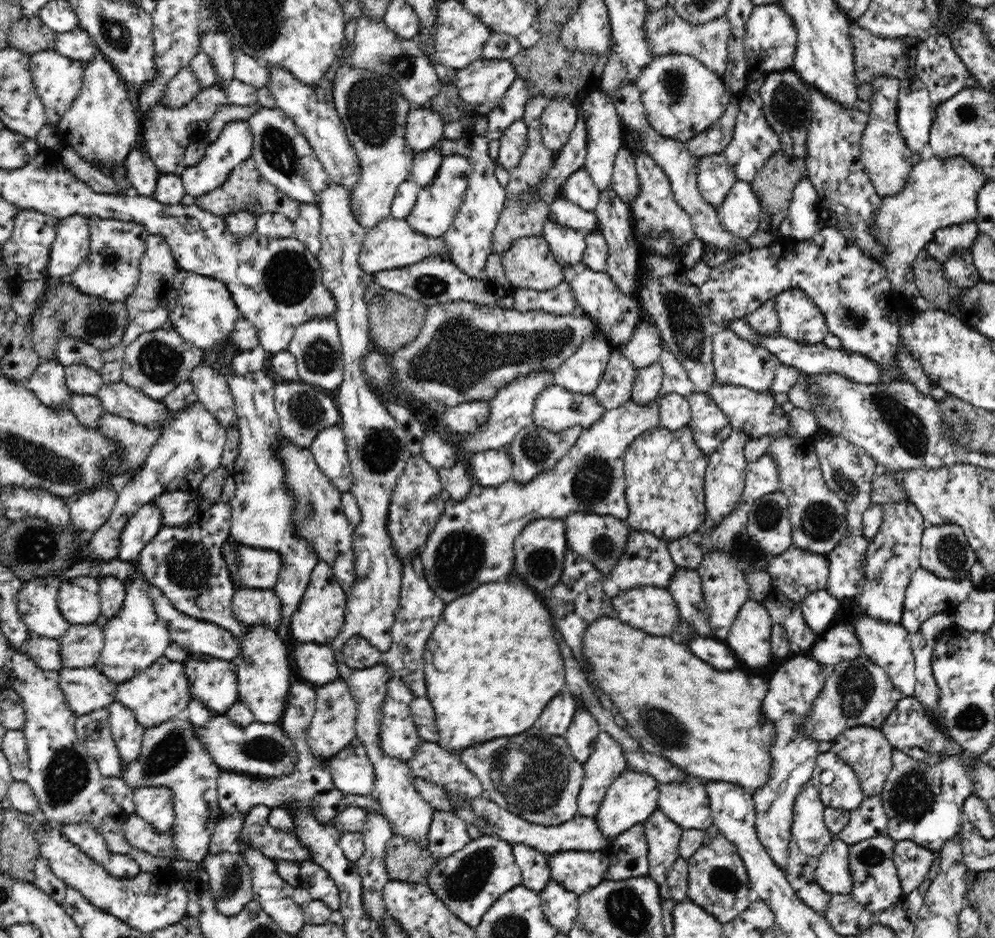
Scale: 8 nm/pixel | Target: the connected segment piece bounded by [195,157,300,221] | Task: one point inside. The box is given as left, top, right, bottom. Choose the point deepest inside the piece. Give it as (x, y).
(246, 189)

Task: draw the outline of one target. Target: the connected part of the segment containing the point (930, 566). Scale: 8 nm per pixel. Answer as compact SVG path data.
M954 523L927 525L921 538L919 566L938 578L968 578L976 553L960 526Z

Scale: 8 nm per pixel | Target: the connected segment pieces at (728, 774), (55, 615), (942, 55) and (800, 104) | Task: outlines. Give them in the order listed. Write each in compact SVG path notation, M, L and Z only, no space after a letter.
M600 616L584 632L584 660L590 665L594 684L614 702L634 736L649 749L681 766L689 776L714 782L731 782L748 790L762 788L770 780L774 723L764 716L762 703L768 683L750 676L744 668L718 670L694 656L690 648L674 636L651 635L617 617Z
M56 575L36 576L23 582L22 590L17 596L17 609L33 634L58 639L71 625L58 606L61 584Z
M935 34L920 41L917 48L915 74L914 78L922 83L928 90L933 104L933 117L937 106L942 104L946 99L952 98L953 94L959 93L959 90L978 87L975 78L968 72L966 65L955 54L950 39L941 34Z
M794 70L767 72L759 90L763 100L763 113L772 130L780 137L781 150L790 157L807 157L807 134L811 121L809 90Z

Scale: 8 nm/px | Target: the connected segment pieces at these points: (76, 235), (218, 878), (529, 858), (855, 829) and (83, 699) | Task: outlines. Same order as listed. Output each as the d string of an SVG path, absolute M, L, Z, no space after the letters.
M83 214L61 218L57 235L51 244L46 278L68 278L89 252L90 229L88 217Z
M240 853L208 856L202 862L208 873L209 888L216 909L224 916L236 916L253 900L253 877L250 866Z
M512 844L512 855L522 870L522 885L538 894L542 892L551 880L549 856L524 844Z
M881 795L864 797L858 808L850 811L848 824L836 835L842 843L853 846L870 838L888 834L888 817Z
M96 666L59 670L59 683L66 703L76 716L107 708L116 701L117 684Z

